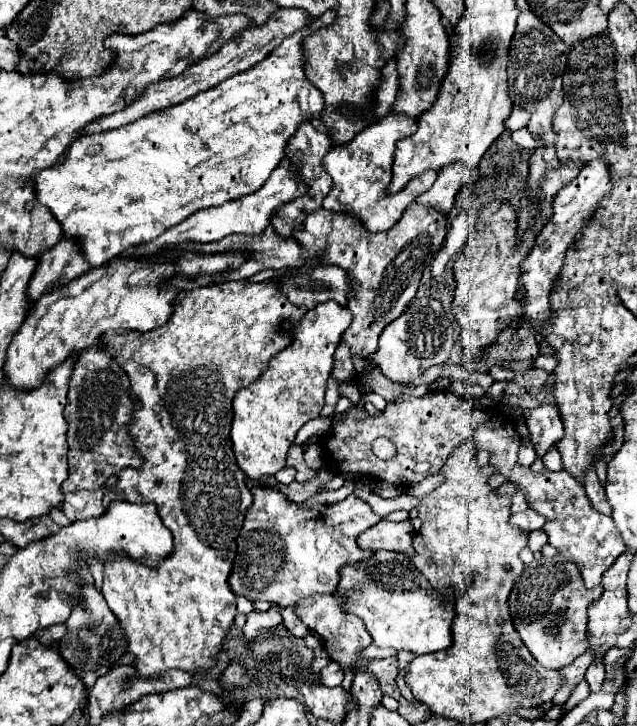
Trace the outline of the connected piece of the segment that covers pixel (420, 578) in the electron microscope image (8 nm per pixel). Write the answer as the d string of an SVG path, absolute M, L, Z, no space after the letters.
M375 551L371 559L357 563L357 567L343 567L335 593L343 597L345 613L363 617L373 643L379 647L423 655L447 649L453 643L451 625L455 621L455 611L445 607L443 595L433 593L427 577L419 573L403 553Z

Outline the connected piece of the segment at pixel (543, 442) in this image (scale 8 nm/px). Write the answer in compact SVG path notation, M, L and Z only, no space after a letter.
M543 401L539 407L523 409L527 429L531 433L537 455L545 455L549 447L563 437L563 423L559 421L559 411L553 403Z

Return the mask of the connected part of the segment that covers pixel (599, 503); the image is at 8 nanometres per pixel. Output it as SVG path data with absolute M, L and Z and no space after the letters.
M587 471L585 475L585 483L583 483L585 491L587 491L587 497L591 499L591 503L595 505L595 509L599 509L599 513L611 513L611 507L607 505L607 499L605 499L605 487L599 483L595 471Z

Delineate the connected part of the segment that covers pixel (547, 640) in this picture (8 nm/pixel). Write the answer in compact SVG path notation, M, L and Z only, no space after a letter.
M555 555L553 559L543 557L525 567L513 585L509 609L515 629L531 655L547 669L563 669L565 665L573 663L575 657L585 653L587 607L599 597L599 585L587 589L577 565L561 555Z

